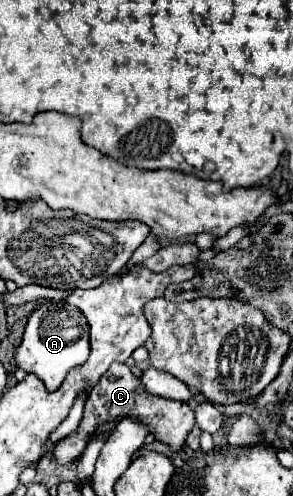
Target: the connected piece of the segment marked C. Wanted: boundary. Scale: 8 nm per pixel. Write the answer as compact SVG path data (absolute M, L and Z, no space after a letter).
M113 364L103 376L101 382L91 390L87 402L85 402L85 410L83 410L83 418L77 426L75 432L71 432L69 436L65 436L63 440L59 440L53 450L51 450L51 458L53 462L57 462L59 466L65 466L73 460L77 460L83 450L87 448L89 440L99 436L103 430L103 424L111 424L113 428L123 420L123 418L135 418L137 422L145 424L149 434L155 436L157 442L167 444L171 450L181 450L181 446L185 444L185 438L189 436L189 432L195 426L195 414L191 410L189 404L185 402L177 402L177 400L165 400L161 396L149 394L141 380L135 378L129 368L125 364Z

